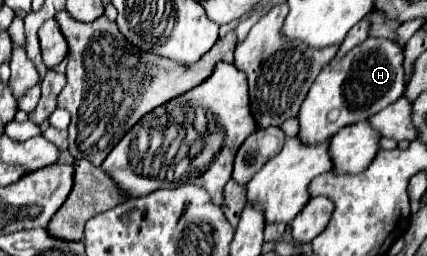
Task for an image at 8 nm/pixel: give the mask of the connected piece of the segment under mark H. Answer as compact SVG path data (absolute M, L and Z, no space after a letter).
M367 38L363 44L355 46L347 56L333 58L323 66L321 74L315 78L301 110L299 110L299 134L303 144L323 144L335 136L343 126L363 122L377 114L391 102L395 102L403 90L403 50L389 38Z

